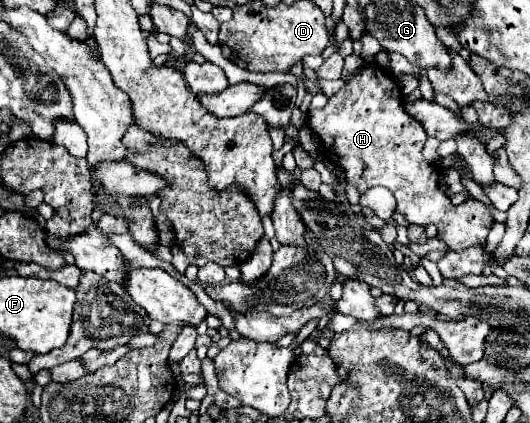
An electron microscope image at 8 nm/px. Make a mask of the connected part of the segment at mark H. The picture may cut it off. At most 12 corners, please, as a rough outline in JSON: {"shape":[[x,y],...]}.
{"shape":[[361,68],[307,124],[359,192],[389,188],[449,250],[485,244],[479,200],[453,206],[401,90]]}

